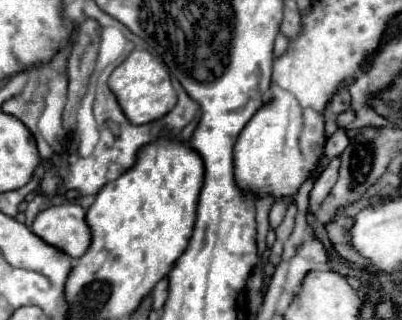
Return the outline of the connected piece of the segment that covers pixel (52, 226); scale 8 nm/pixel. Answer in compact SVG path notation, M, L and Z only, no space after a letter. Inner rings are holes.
M71 202L41 210L31 224L31 232L71 258L83 256L91 244L85 210Z

